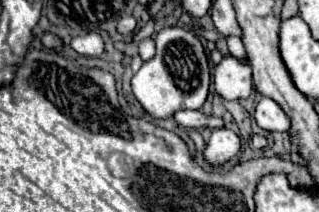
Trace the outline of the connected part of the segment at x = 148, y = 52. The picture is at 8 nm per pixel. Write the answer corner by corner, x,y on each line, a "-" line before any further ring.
146,38
146,40
142,40
142,42
140,42
140,46
138,46
138,54
140,54
140,58
142,58
144,62
152,60
152,58
154,58
154,52
156,52
154,40

